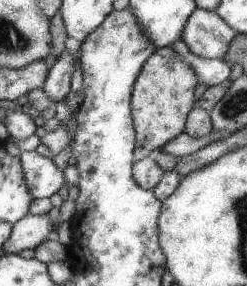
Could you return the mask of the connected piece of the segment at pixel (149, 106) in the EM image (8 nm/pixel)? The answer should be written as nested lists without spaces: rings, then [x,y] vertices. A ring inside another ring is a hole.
[[[169,46],[157,48],[143,64],[132,89],[132,120],[136,133],[134,161],[153,155],[168,141],[185,132],[189,112],[197,105],[195,101],[195,86],[200,82],[195,70],[186,64],[182,57]]]

